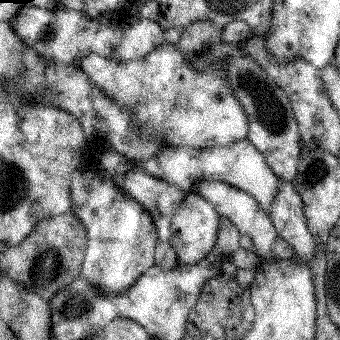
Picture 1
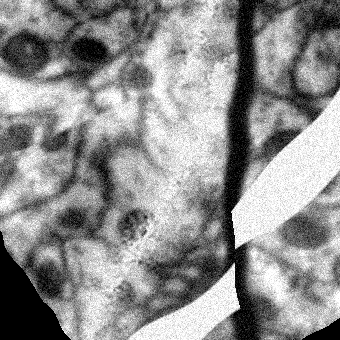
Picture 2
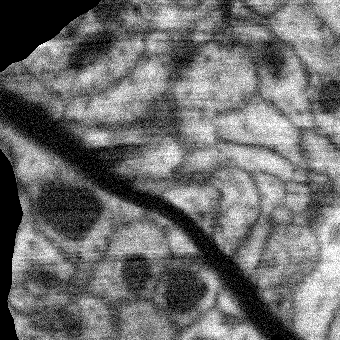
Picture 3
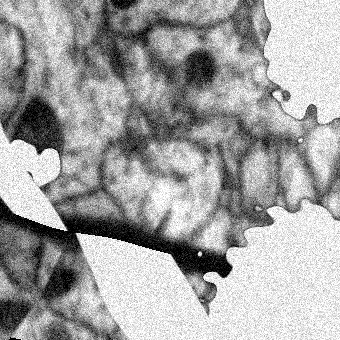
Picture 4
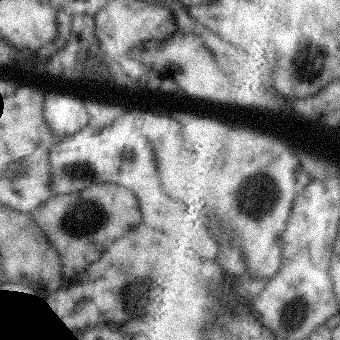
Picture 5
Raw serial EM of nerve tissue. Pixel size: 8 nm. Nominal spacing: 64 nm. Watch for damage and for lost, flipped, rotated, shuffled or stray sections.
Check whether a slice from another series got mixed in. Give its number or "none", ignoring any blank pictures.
none

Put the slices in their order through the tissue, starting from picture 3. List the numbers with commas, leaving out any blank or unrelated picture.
3, 1, 4, 5, 2

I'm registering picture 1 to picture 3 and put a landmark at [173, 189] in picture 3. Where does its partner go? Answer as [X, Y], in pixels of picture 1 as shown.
[148, 176]

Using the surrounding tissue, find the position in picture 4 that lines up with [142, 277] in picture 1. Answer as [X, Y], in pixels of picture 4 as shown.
[207, 215]

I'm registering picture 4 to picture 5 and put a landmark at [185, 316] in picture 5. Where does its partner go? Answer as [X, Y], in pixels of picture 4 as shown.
[70, 89]

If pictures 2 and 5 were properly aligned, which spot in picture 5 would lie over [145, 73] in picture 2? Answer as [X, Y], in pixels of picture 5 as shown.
[209, 82]

